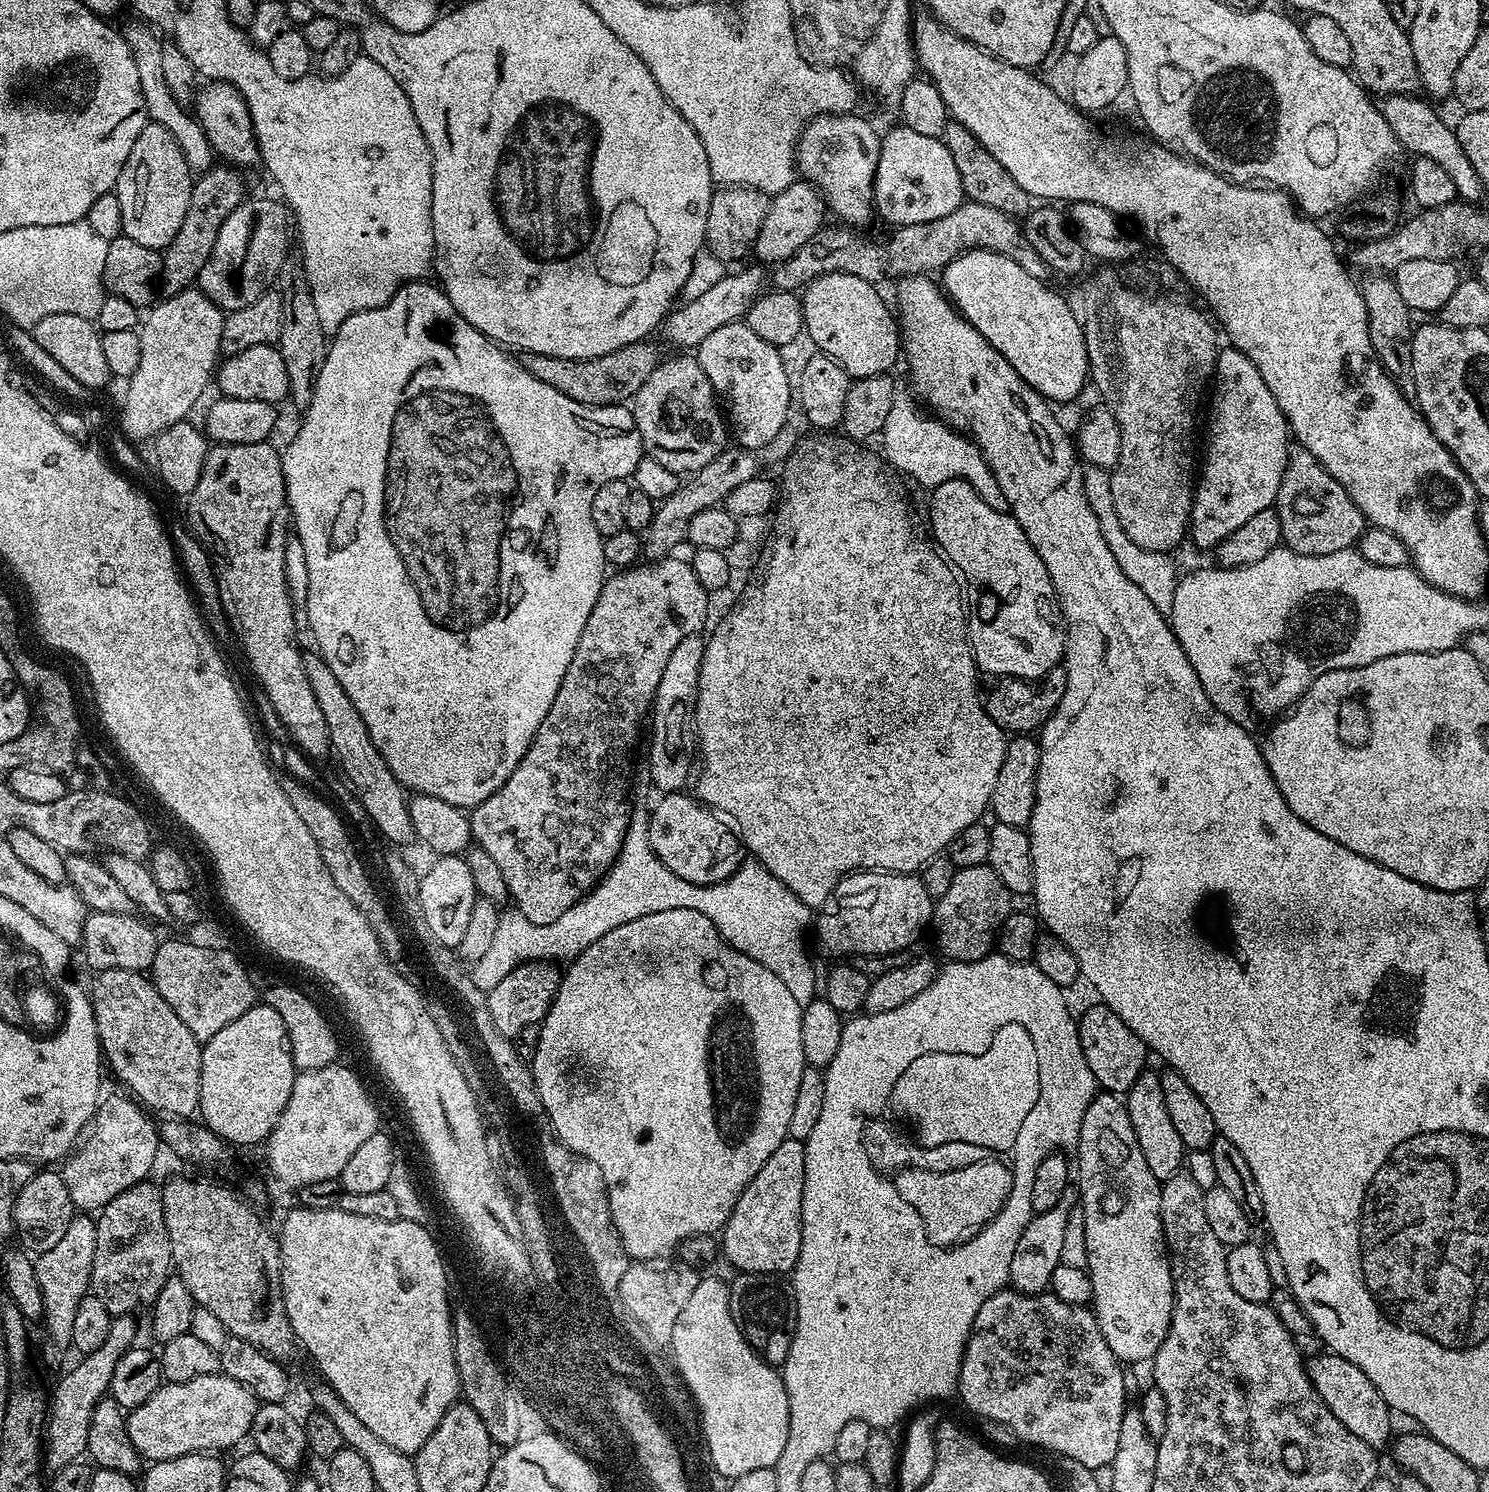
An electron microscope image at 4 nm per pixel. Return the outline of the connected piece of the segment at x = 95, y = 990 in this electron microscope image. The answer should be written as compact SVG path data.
M106 970L96 972L94 978L90 999L107 1067L112 1067L113 1074L145 1109L165 1112L168 1118L191 1117L200 1106L201 1041L186 1030L182 1018L170 1010L145 973Z

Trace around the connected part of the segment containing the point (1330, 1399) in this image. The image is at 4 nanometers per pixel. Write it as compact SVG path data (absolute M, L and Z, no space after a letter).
M1335 1354L1323 1355L1317 1360L1309 1359L1306 1364L1308 1376L1312 1379L1312 1385L1318 1390L1322 1402L1326 1402L1334 1418L1338 1418L1338 1422L1342 1422L1342 1426L1346 1426L1350 1434L1362 1438L1362 1442L1366 1442L1372 1448L1383 1449L1383 1444L1387 1445L1394 1436L1392 1409L1384 1401L1382 1394L1378 1394L1374 1382L1370 1382L1370 1378L1366 1378L1366 1374L1362 1374L1362 1370L1354 1366L1354 1362L1346 1362L1346 1358Z

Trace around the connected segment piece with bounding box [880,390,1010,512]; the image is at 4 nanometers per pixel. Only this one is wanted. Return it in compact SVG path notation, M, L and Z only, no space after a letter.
M900 390L890 406L886 426L880 435L887 463L898 472L900 470L910 476L909 479L924 490L942 486L942 482L965 480L970 482L970 486L974 486L974 490L982 498L982 502L986 502L986 506L994 506L994 510L999 512L1009 511L1006 494L1002 494L1002 486L998 486L998 478L994 478L975 439L949 428L944 421L936 419L927 411L918 412L914 402L916 403L915 397L909 391Z

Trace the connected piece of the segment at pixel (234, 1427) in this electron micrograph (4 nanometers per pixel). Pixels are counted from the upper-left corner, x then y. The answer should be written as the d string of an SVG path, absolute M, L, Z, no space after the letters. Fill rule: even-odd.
M220 1372L194 1378L194 1382L164 1382L142 1406L127 1413L130 1442L148 1462L173 1460L195 1452L220 1454L223 1448L234 1447L251 1433L257 1407L257 1398L249 1388Z

